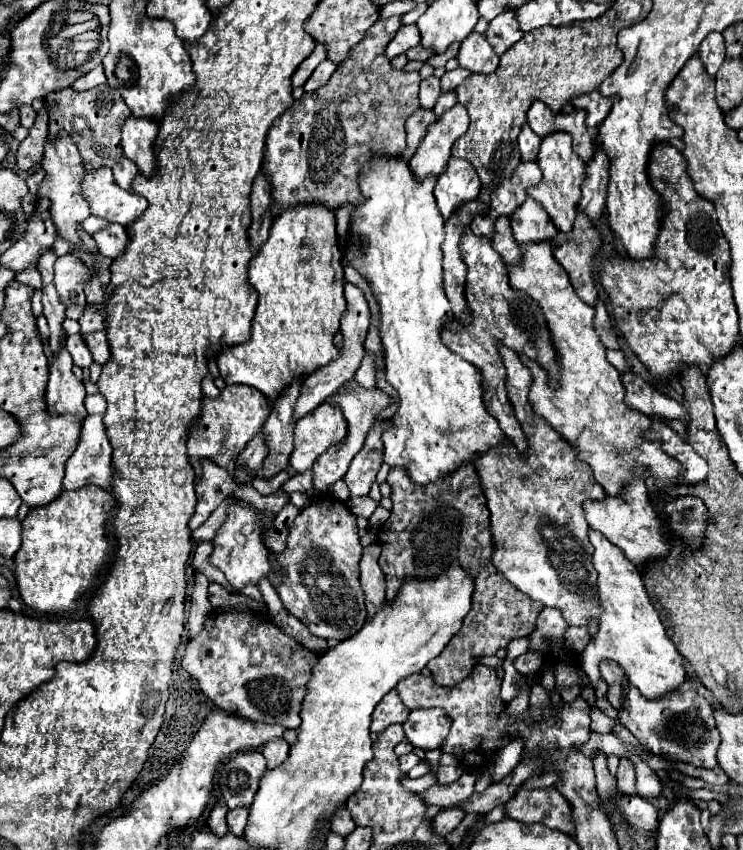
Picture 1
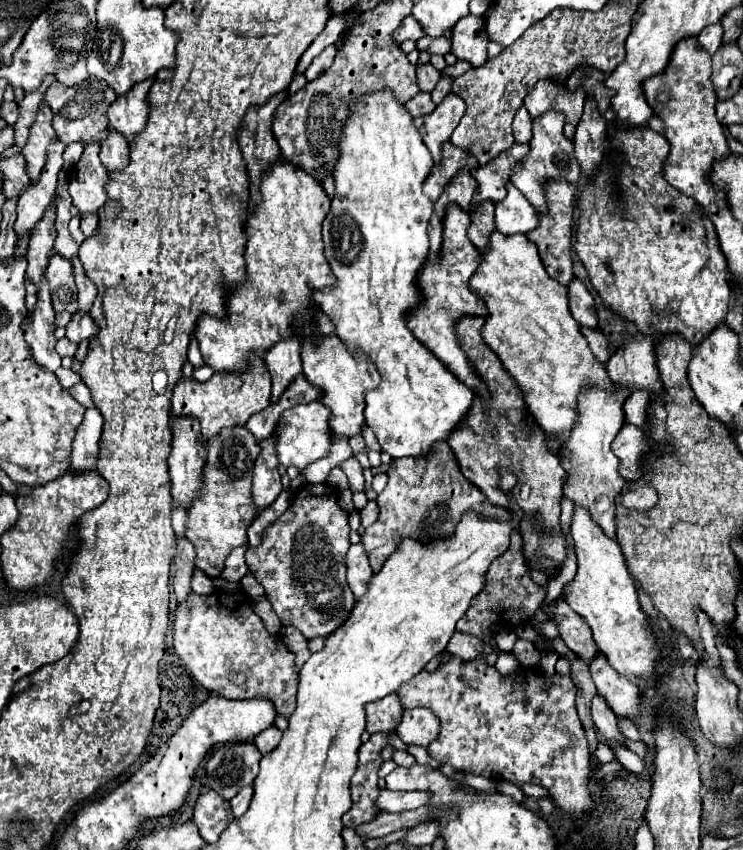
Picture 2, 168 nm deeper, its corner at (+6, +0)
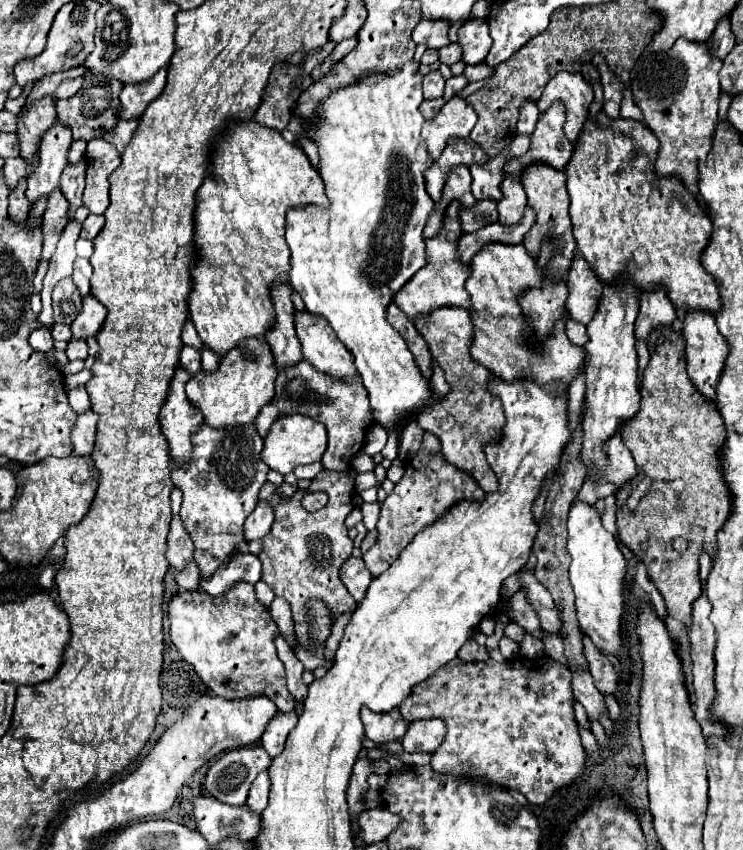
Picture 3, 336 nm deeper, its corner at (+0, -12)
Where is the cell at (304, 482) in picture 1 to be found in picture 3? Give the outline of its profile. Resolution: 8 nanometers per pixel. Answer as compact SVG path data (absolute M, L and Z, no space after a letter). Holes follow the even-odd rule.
M203 424L197 434L193 434L193 458L187 466L175 466L171 468L171 480L175 488L183 492L183 506L181 506L181 520L185 530L189 532L193 544L195 544L195 562L199 566L201 578L213 576L213 572L225 564L225 560L237 550L237 546L245 540L243 536L243 524L247 516L253 512L257 500L259 500L259 490L267 480L269 466L261 460L261 448L263 448L263 438L257 434L253 424L247 426L237 426L237 428L225 428L225 430L215 430Z

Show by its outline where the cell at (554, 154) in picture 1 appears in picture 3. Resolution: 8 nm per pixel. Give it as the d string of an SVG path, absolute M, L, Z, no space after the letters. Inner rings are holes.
M557 102L545 114L539 116L537 128L531 134L529 152L505 164L505 172L515 180L521 180L523 172L533 164L547 164L563 172L573 156L573 144L563 134L563 124L565 124L565 106Z

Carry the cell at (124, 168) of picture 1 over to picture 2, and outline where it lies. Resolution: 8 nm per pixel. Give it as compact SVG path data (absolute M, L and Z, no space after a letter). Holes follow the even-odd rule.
M107 126L107 136L101 142L101 160L107 166L107 170L115 170L115 168L125 168L129 164L129 144L123 138L121 132L117 132L115 128Z

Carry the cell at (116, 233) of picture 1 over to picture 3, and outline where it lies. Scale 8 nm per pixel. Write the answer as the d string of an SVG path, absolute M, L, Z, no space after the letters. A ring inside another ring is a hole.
M89 214L89 216L87 216L87 220L83 222L81 238L85 238L85 240L93 240L93 238L95 238L95 236L101 232L101 228L103 228L103 222L105 222L105 218L103 218L103 216Z

